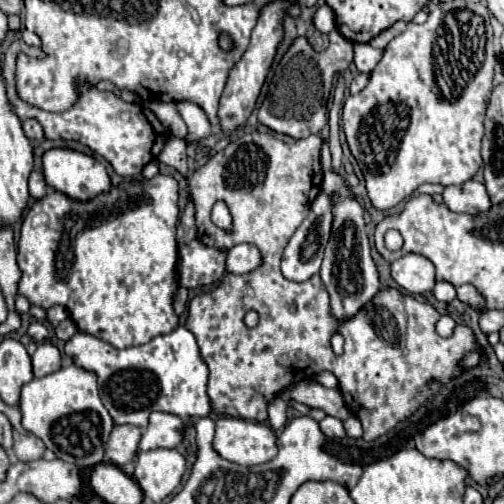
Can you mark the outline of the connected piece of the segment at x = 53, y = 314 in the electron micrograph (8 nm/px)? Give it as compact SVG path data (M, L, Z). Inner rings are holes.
M53 306L53 308L47 310L47 318L45 318L45 320L47 320L51 326L57 326L57 324L63 322L67 316L69 316L69 314L65 312L65 308L61 308L61 306Z

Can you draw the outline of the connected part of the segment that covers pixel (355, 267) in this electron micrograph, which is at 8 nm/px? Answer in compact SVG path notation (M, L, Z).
M327 170L327 172L323 172L321 186L325 192L339 192L341 194L341 200L333 210L335 220L333 220L329 244L325 248L321 278L323 278L325 288L329 288L333 316L337 320L343 320L343 318L351 318L355 312L359 312L363 308L363 304L367 304L377 294L379 278L377 278L375 262L371 258L369 238L367 238L367 230L365 230L365 220L363 220L363 208L359 206L359 202L353 200L349 190L345 188L343 176Z

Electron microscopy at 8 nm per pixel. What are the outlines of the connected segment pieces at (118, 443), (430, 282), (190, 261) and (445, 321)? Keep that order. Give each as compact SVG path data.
M129 424L115 426L105 446L105 456L117 466L131 464L137 458L139 440L141 440L141 428Z
M405 254L391 264L393 280L411 294L431 292L435 286L435 266L421 254Z
M199 240L179 250L179 284L199 288L217 284L225 274L225 250L209 248Z
M441 316L439 322L437 322L437 326L435 326L435 330L437 330L439 336L449 338L453 334L453 330L455 330L455 320L451 316Z

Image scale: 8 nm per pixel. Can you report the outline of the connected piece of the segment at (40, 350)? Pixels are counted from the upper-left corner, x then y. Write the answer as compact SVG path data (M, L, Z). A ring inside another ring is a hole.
M39 344L31 360L33 360L33 376L47 376L49 372L61 368L61 352L53 344Z

